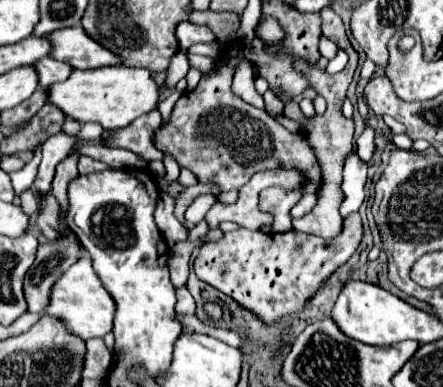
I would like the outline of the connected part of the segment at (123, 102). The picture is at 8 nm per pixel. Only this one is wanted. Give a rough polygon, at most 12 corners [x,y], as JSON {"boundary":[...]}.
{"boundary":[[75,69],[49,101],[81,123],[127,127],[157,109],[149,69]]}

